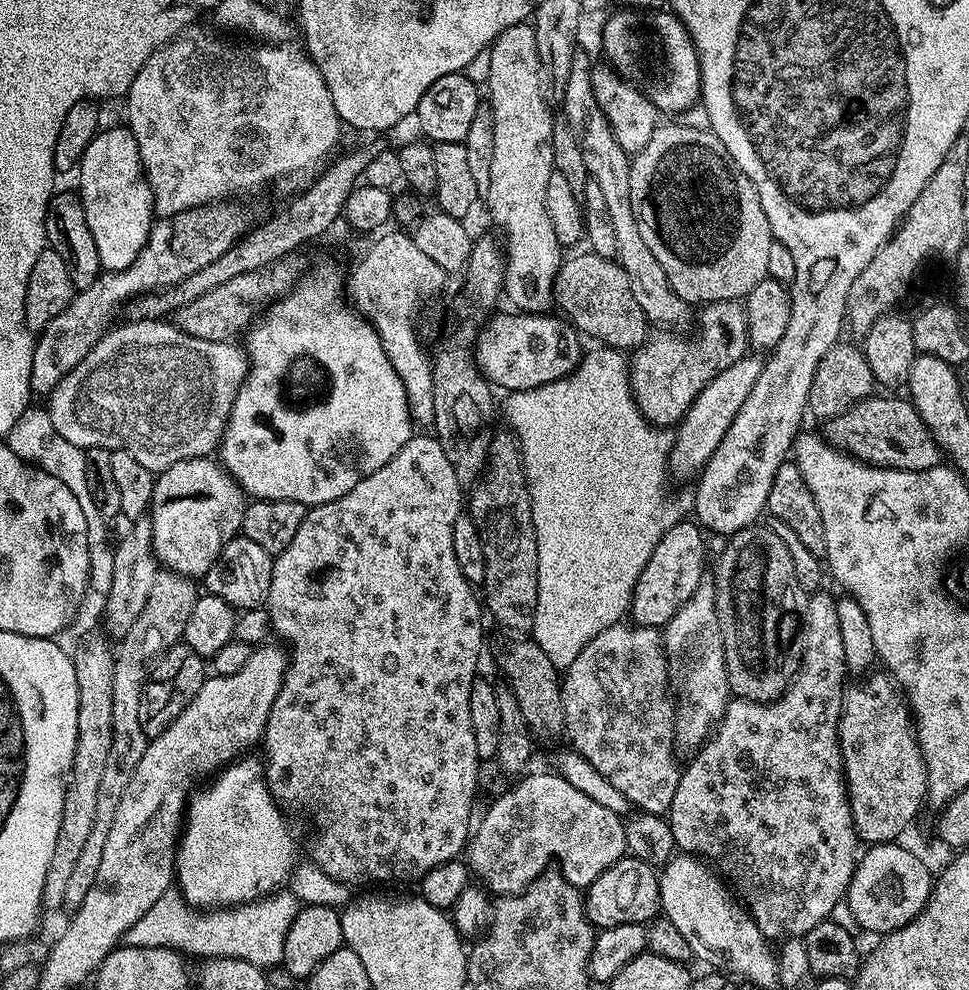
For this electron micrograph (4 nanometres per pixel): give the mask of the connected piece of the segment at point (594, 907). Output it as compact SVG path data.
M625 854L618 862L614 862L584 892L584 908L588 918L592 921L593 928L603 930L614 926L627 924L643 924L657 919L661 915L660 878L657 869L639 860L636 856Z

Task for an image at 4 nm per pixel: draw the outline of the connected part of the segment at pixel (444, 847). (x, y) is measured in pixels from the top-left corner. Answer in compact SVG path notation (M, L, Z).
M413 434L406 442L406 446L402 446L402 450L398 450L398 454L394 454L394 458L390 458L390 462L386 462L386 466L382 466L378 470L374 470L374 474L362 478L362 482L358 482L358 486L354 486L354 490L342 494L342 498L338 498L334 502L309 507L305 511L302 526L298 526L298 534L294 534L293 540L290 541L290 546L286 546L286 550L282 550L282 554L275 557L272 562L272 577L270 578L266 607L270 614L272 632L281 636L279 639L286 645L290 655L288 668L284 671L284 681L278 690L278 698L274 698L274 706L270 706L270 716L264 727L262 737L264 779L268 781L268 791L271 792L273 800L277 802L296 800L296 804L300 808L316 808L316 841L312 844L311 863L317 864L322 871L330 874L330 878L349 886L368 884L371 880L412 880L412 882L418 882L427 872L434 870L434 866L442 866L446 862L457 859L465 851L470 839L470 829L474 824L472 803L476 800L476 783L480 780L480 767L482 767L480 755L474 746L474 730L470 727L470 686L478 678L476 667L480 664L480 651L484 648L486 612L478 599L477 589L464 577L462 566L458 566L458 557L454 555L454 522L462 515L460 492L462 492L462 486L454 474L454 466L450 466L450 458L446 458L446 450L442 450L442 446L435 435Z

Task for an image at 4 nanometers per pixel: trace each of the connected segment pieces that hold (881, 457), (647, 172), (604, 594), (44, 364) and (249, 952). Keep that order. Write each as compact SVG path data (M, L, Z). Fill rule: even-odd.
M873 394L867 400L860 400L832 420L823 421L822 435L831 448L847 452L855 460L873 464L875 468L897 468L907 472L930 470L941 463L942 453L922 422L911 399L887 400Z
M679 122L661 123L654 130L650 142L646 142L643 150L635 153L631 157L631 161L630 206L634 210L635 220L638 221L638 231L642 233L646 246L650 246L650 254L654 254L654 258L658 258L662 270L666 270L670 286L674 290L674 294L678 294L678 298L682 298L690 306L703 306L723 300L740 300L748 296L750 290L754 290L754 286L758 286L758 282L769 279L766 262L773 238L770 222L766 222L766 210L762 210L762 202L758 198L758 190L754 190L754 182L750 182L750 178L746 178L746 174L742 174L742 170L738 170L734 158L730 158L726 146L722 146L722 142L712 131L706 128L691 128Z
M592 346L580 357L580 365L577 366L569 376L564 376L560 380L550 382L546 386L538 386L530 390L507 393L502 400L502 416L508 419L507 427L510 429L516 441L520 443L520 453L524 463L524 473L528 483L528 493L532 499L532 517L534 518L534 530L536 531L536 541L538 542L538 590L537 610L534 612L534 622L530 633L531 639L535 640L538 646L542 646L542 651L546 653L546 658L554 662L558 670L566 670L582 654L582 646L590 642L602 630L610 626L621 623L629 615L632 606L632 591L646 566L650 562L650 554L654 554L654 546L674 526L682 519L680 504L674 497L668 496L668 480L670 473L668 470L668 455L672 449L674 439L673 433L667 428L657 428L654 424L649 424L648 420L638 410L635 398L632 397L632 383L628 377L630 360L619 348L607 346Z
M239 203L204 204L201 208L157 219L148 235L148 244L133 264L117 272L101 271L93 284L79 289L70 306L35 337L32 346L33 393L51 394L62 377L74 370L74 366L78 366L78 362L82 362L88 351L113 327L116 311L119 308L121 311L133 296L144 296L158 288L174 286L176 282L182 282L182 278L190 278L194 270L210 266L210 262L222 258L226 250L233 248L250 228L243 210L236 204Z
M169 890L130 926L123 943L139 948L174 948L188 958L238 958L267 970L283 961L286 932L301 907L290 890L277 890L250 904L197 910L184 901L183 895Z

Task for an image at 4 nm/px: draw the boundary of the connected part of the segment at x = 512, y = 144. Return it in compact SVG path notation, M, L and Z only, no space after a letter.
M531 23L510 26L510 30L493 40L491 51L486 100L492 110L494 163L486 200L493 222L504 231L504 292L506 300L517 304L521 313L544 314L553 307L554 278L562 263L562 245L554 235L554 226L550 223L550 214L546 214L544 201L546 182L550 182L550 174L554 171L553 109L542 98L542 89L538 86L540 63Z

